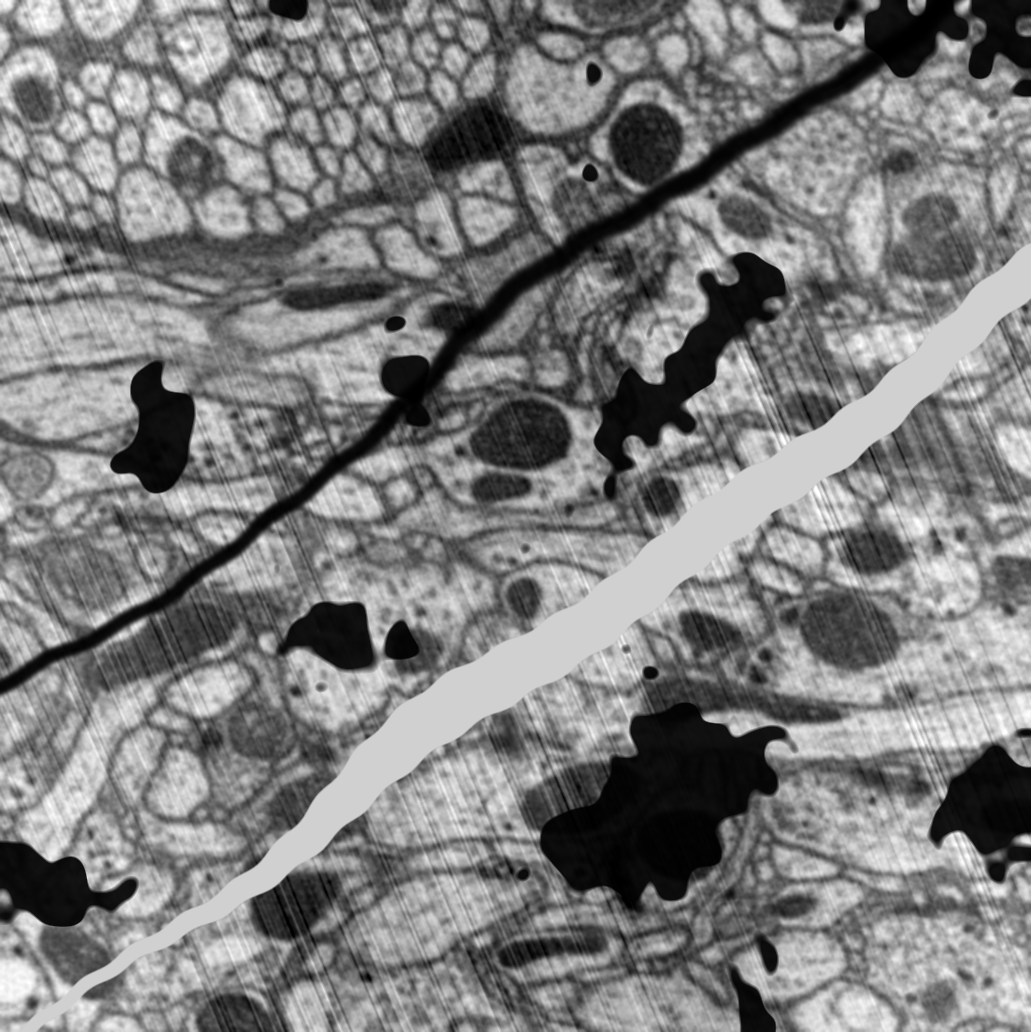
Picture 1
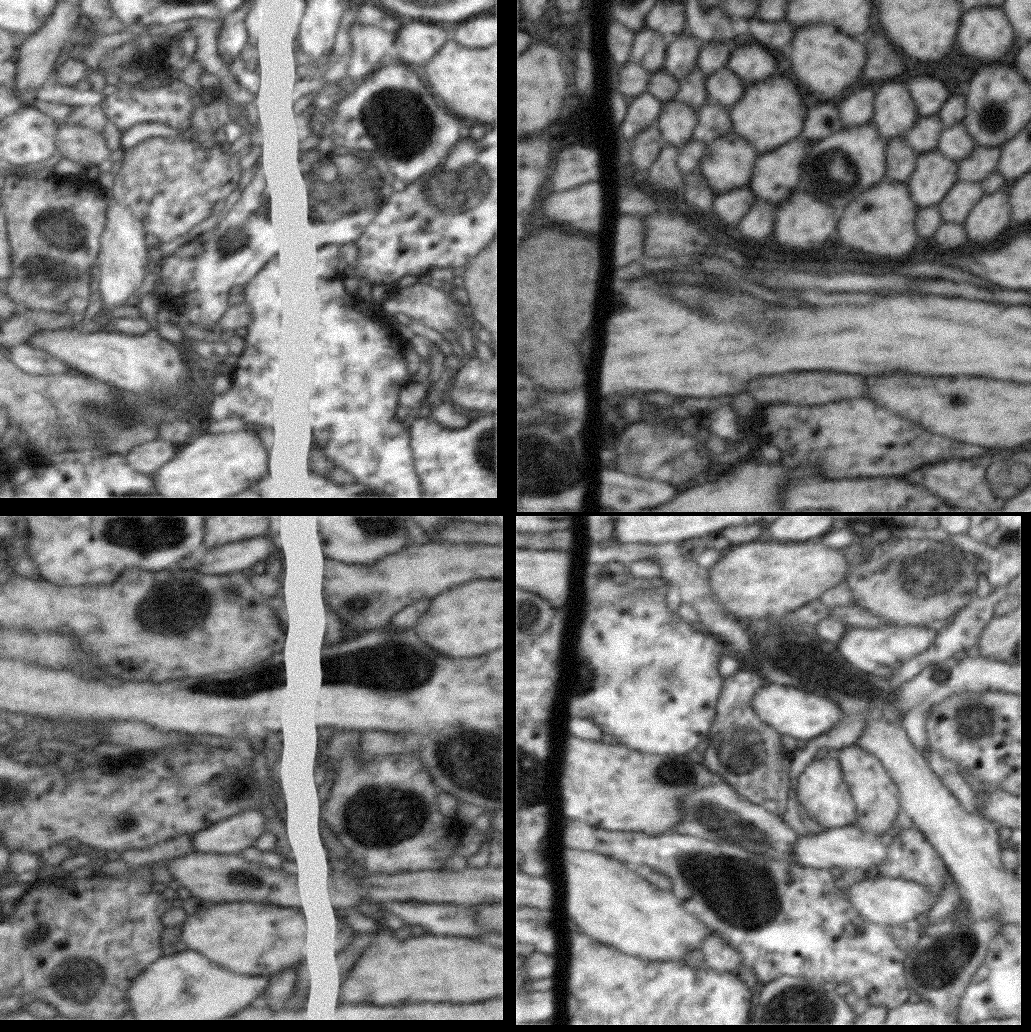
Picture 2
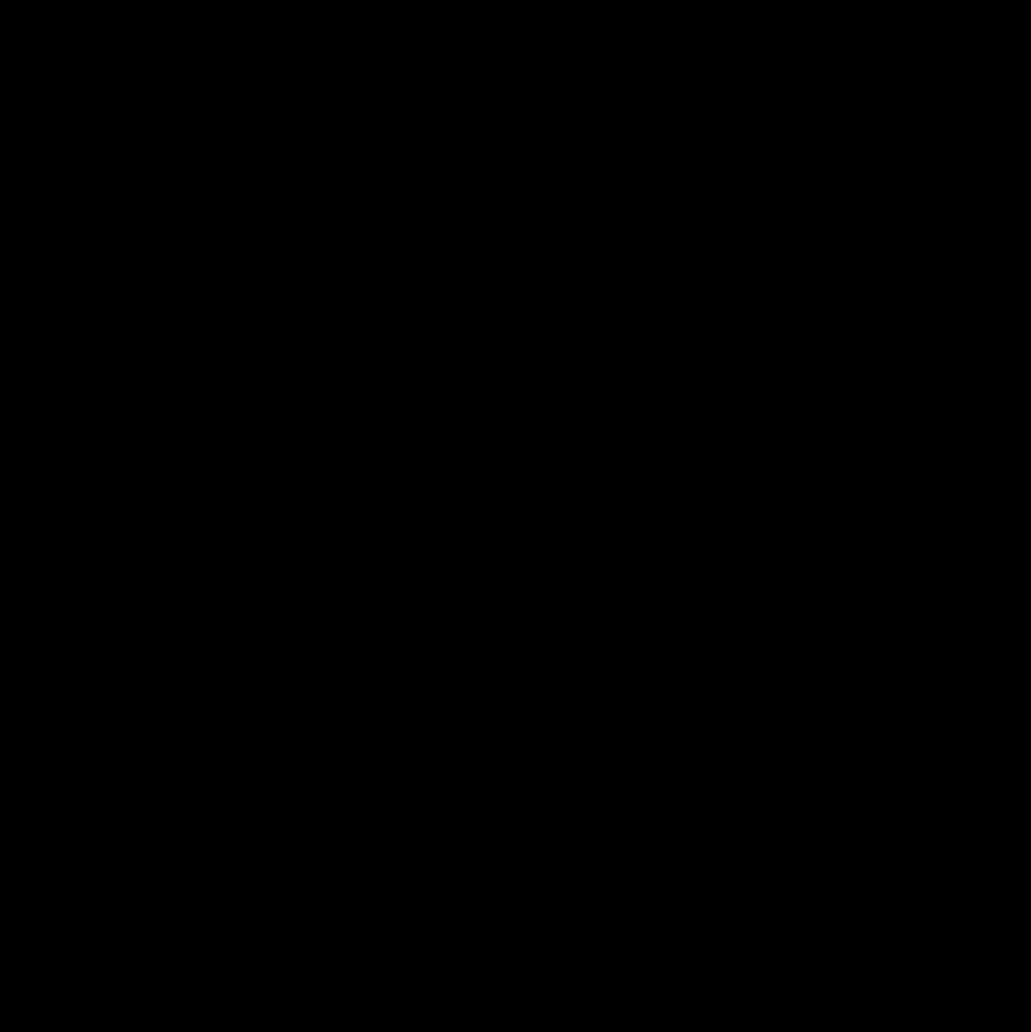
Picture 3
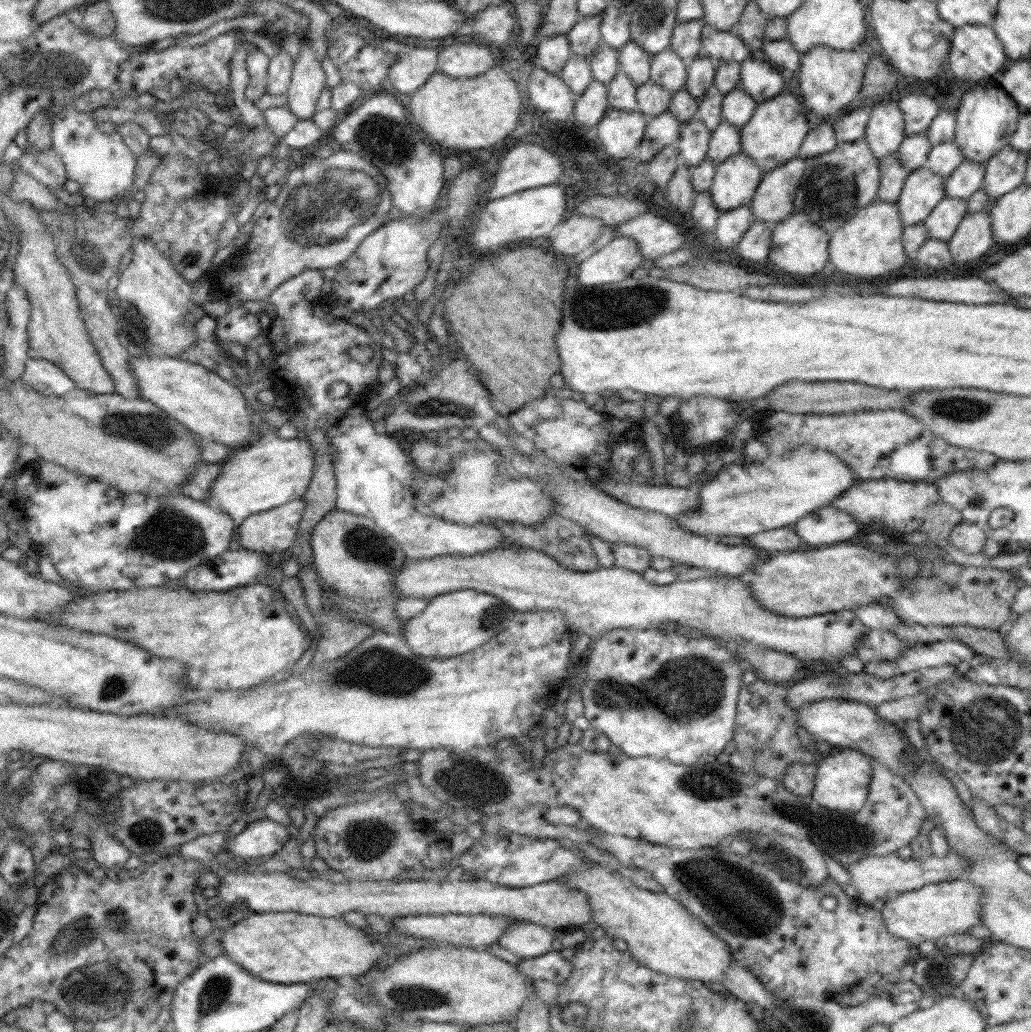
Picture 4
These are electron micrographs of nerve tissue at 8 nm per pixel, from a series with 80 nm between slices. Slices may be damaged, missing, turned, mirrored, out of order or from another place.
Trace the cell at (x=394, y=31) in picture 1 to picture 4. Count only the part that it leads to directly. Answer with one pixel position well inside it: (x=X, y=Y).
(x=634, y=62)

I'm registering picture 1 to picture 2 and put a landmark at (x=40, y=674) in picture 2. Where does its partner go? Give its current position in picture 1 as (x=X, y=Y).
(x=981, y=700)

